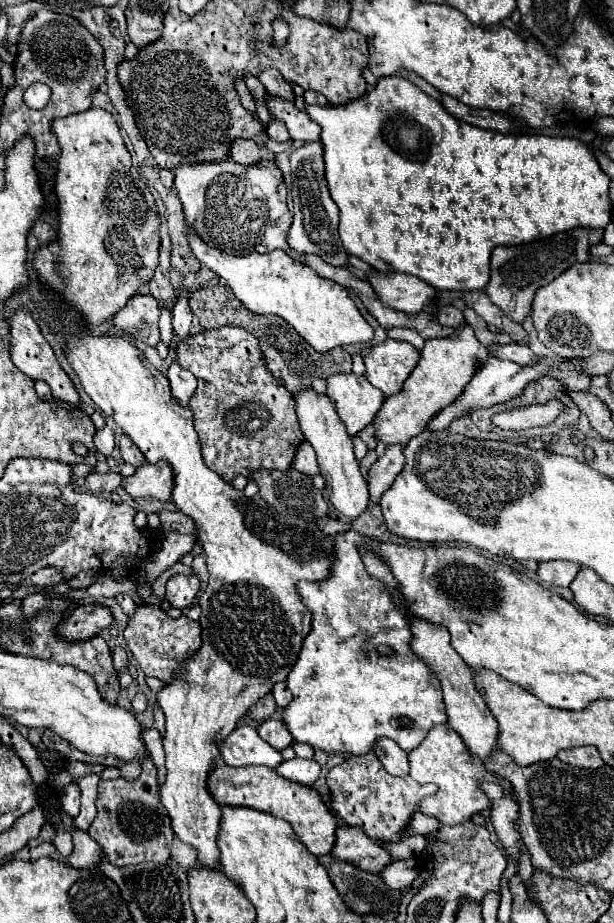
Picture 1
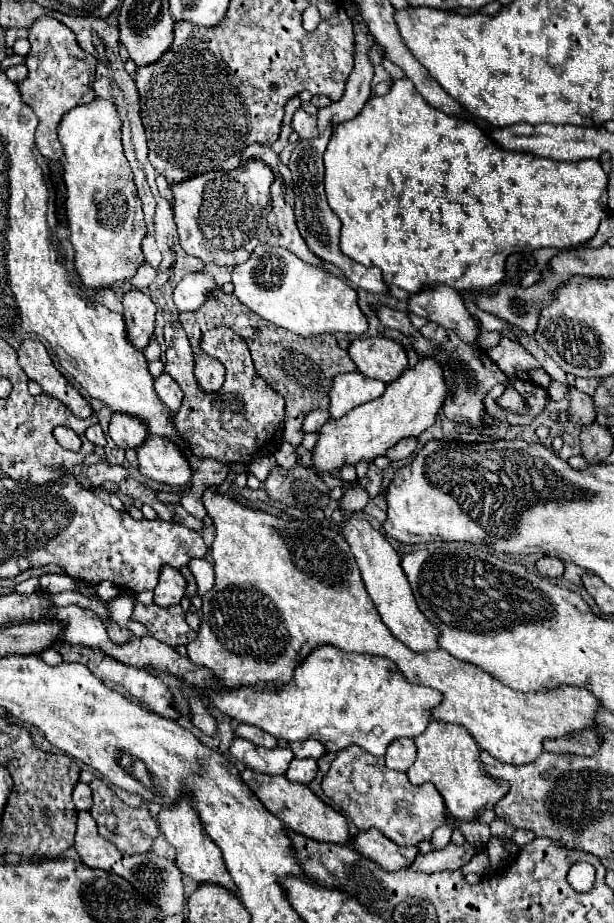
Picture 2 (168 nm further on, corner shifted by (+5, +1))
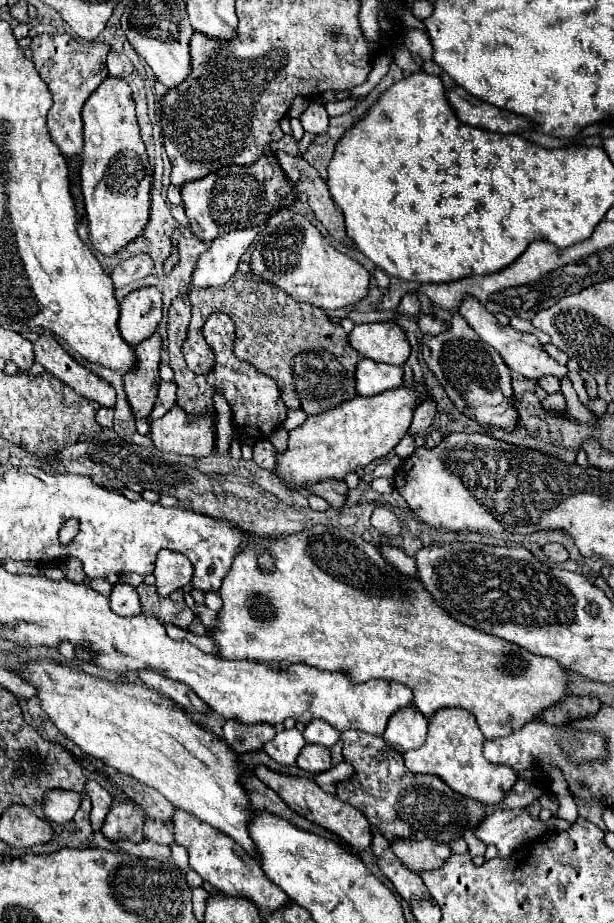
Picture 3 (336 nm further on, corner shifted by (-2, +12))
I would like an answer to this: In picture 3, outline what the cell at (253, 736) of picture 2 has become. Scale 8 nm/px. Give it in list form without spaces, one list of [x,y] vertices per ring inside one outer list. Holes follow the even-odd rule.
[[[226,720],[226,724],[224,724],[222,730],[224,730],[224,740],[226,740],[226,744],[228,744],[236,754],[262,750],[262,744],[270,742],[270,740],[276,736],[274,726],[270,726],[270,724],[246,726],[246,724],[238,724],[238,722],[234,722],[234,720]]]

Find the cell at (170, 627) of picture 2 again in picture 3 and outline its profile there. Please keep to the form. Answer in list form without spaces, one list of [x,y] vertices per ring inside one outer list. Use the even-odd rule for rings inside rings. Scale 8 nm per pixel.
[[[140,584],[136,590],[140,596],[140,604],[142,604],[144,614],[154,614],[162,622],[174,624],[174,626],[184,628],[184,630],[194,620],[194,612],[186,606],[182,590],[176,590],[166,598],[158,596],[156,588],[148,586],[148,584]]]

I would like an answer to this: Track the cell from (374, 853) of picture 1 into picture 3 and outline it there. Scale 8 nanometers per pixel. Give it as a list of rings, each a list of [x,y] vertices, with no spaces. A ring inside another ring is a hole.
[[[394,840],[394,854],[414,872],[428,872],[442,868],[442,864],[450,858],[452,850],[444,842],[434,840]]]

